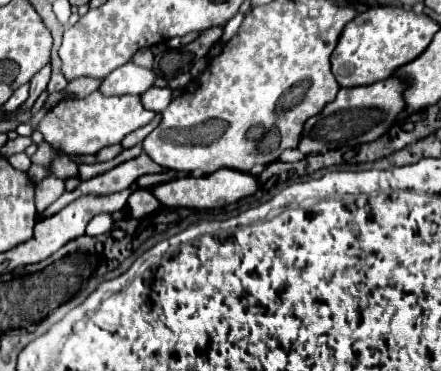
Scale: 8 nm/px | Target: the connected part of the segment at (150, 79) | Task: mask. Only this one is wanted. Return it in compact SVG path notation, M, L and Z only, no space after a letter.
M132 61L114 69L100 85L104 95L142 95L146 89L154 85L154 71L134 65Z

